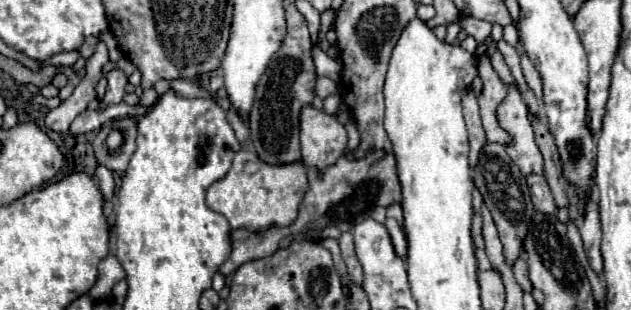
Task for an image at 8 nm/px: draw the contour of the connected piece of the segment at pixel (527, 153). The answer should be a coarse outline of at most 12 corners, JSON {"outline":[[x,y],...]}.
{"outline":[[516,85],[498,105],[506,145],[522,175],[542,175],[528,109]]}

